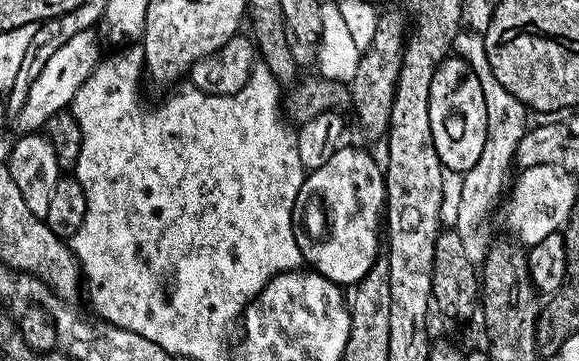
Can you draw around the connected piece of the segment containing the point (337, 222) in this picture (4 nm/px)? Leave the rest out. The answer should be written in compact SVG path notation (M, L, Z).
M340 146L327 162L320 162L315 172L304 178L301 189L297 193L293 221L297 245L301 249L304 260L319 274L340 285L356 285L369 273L381 251L381 239L375 234L381 231L381 216L385 211L387 185L385 171L367 151L359 147Z

